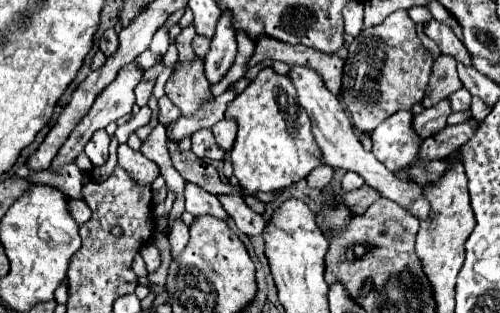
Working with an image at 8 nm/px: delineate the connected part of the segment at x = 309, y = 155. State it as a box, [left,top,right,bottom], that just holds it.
[226,68,322,194]

